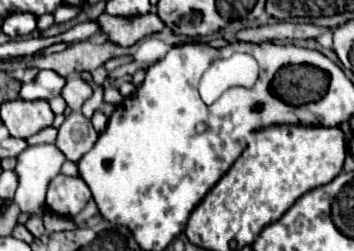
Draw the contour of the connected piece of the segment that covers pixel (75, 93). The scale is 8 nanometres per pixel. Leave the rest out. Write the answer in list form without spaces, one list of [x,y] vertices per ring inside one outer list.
[[[67,78],[67,84],[65,84],[61,96],[65,98],[67,106],[69,106],[73,112],[81,112],[83,102],[91,98],[93,91],[94,86],[83,82],[81,78]]]

